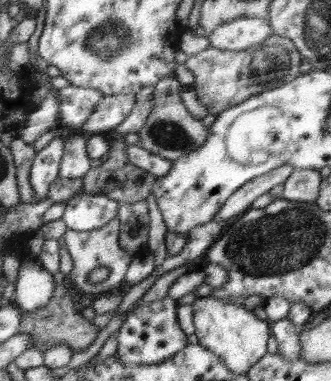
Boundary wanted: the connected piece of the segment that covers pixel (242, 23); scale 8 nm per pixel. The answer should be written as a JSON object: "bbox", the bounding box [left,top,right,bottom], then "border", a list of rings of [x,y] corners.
{"bbox":[206,16,273,51],"border":[[[244,16],[221,24],[206,36],[213,48],[244,51],[263,43],[273,32],[268,18]]]}

